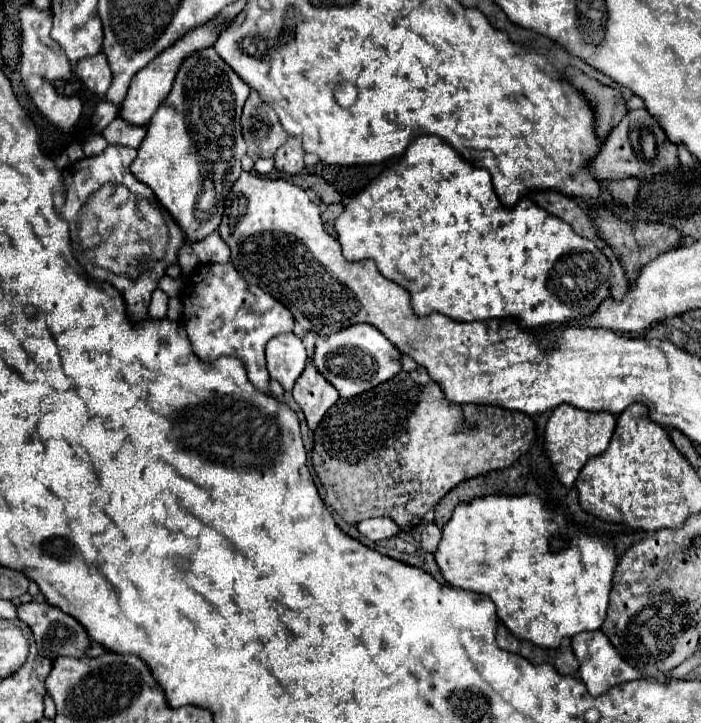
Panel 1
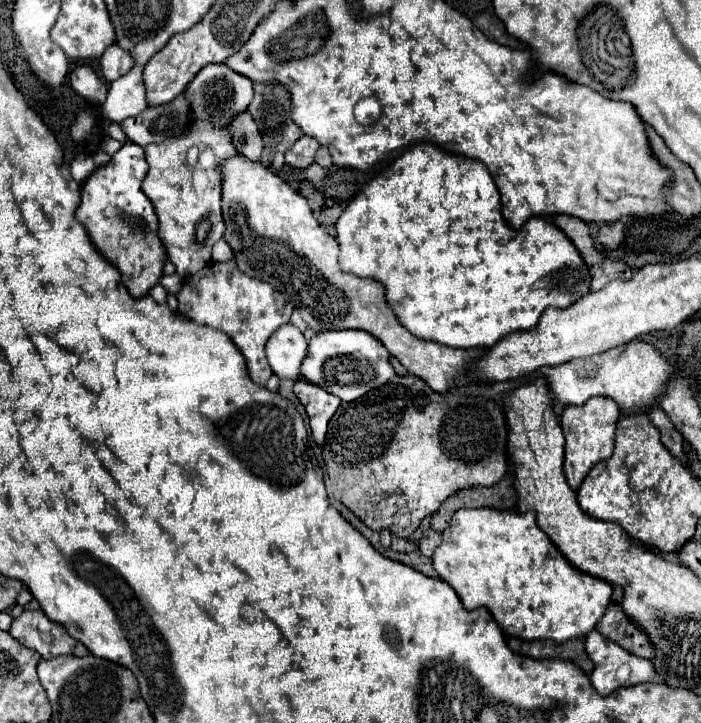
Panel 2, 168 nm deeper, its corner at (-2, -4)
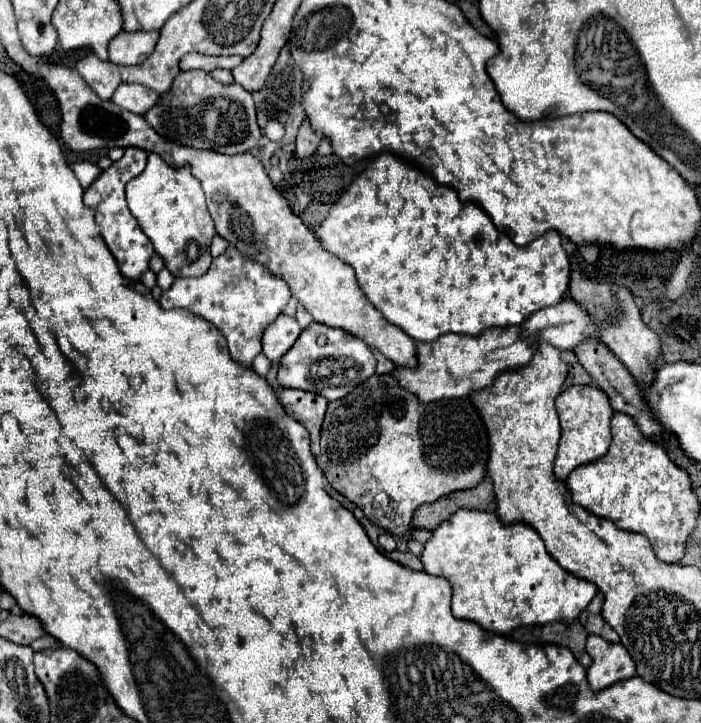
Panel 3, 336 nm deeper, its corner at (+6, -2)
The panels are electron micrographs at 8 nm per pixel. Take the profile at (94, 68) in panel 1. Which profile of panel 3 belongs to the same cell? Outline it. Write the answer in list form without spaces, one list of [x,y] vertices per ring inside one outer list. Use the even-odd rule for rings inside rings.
[[[119,32],[109,42],[109,62],[133,66],[141,64],[151,52],[159,38],[159,32]]]

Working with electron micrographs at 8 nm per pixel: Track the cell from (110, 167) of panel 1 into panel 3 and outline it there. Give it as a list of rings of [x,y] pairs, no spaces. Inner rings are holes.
[[[133,146],[125,148],[123,158],[113,162],[107,170],[103,170],[97,176],[97,180],[85,190],[85,196],[83,196],[83,202],[89,208],[95,208],[95,222],[101,230],[101,236],[103,236],[107,248],[111,250],[111,254],[115,256],[121,274],[129,280],[139,280],[149,270],[149,260],[155,252],[151,240],[139,228],[137,220],[133,218],[133,214],[129,212],[127,202],[125,202],[125,184],[129,180],[133,180],[135,176],[139,176],[145,170],[145,164],[147,164],[147,152],[145,150],[137,150]]]

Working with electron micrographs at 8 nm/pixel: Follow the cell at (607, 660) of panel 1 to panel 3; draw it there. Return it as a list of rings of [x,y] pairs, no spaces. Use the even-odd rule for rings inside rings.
[[[589,636],[587,654],[593,658],[587,670],[587,680],[593,690],[605,690],[619,680],[635,676],[635,662],[623,644],[605,642],[601,636]]]

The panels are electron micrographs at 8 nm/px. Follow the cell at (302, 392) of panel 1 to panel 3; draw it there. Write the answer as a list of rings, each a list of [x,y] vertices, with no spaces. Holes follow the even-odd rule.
[[[285,388],[279,394],[279,400],[289,416],[293,416],[297,422],[301,422],[309,436],[311,436],[311,452],[314,456],[319,455],[319,430],[322,428],[323,416],[327,410],[327,400],[319,394]]]

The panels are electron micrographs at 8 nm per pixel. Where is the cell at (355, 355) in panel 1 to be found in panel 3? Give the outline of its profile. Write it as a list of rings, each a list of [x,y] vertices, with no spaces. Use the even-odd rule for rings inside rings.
[[[313,322],[301,332],[297,342],[293,344],[293,350],[289,350],[285,358],[281,358],[277,380],[285,388],[301,388],[321,394],[327,400],[339,400],[361,382],[371,378],[375,374],[375,364],[377,360],[371,348],[361,338],[353,338],[345,330]]]

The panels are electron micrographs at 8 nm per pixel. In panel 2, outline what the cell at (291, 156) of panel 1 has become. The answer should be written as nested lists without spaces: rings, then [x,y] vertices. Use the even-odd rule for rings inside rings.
[[[301,136],[289,152],[285,152],[285,162],[293,168],[309,168],[315,162],[315,152],[319,150],[317,140],[311,136]]]

